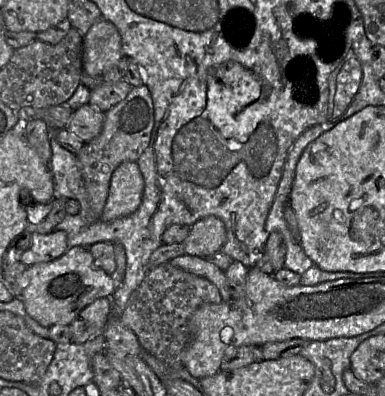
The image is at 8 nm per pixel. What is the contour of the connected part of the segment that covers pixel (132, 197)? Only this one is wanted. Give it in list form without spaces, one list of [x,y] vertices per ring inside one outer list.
[[[123,162],[113,172],[101,220],[110,222],[134,213],[142,202],[144,178],[137,162]]]

